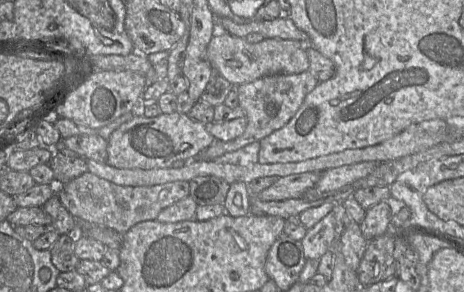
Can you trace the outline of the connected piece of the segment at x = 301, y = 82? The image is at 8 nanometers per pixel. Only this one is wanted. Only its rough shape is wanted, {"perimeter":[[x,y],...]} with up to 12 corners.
{"perimeter":[[309,70],[237,86],[244,133],[215,140],[214,161],[285,126],[319,81]]}

